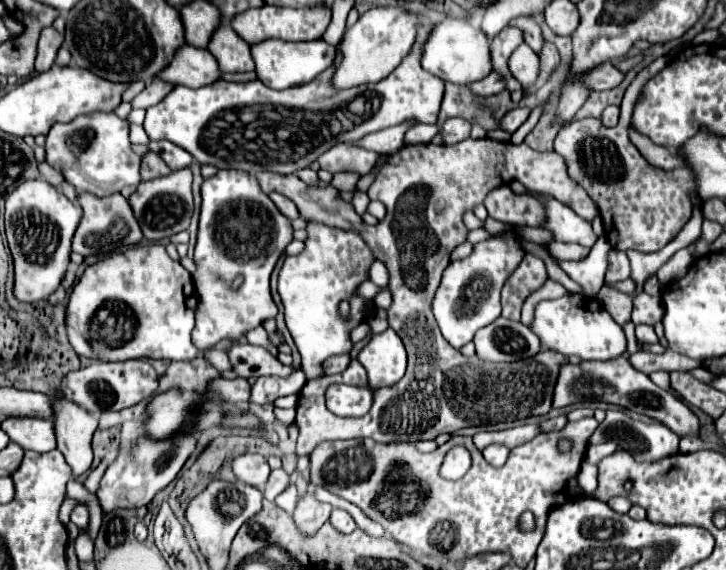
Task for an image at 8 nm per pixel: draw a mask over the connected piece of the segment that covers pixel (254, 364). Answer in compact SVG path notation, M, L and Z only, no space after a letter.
M234 343L228 355L232 361L232 369L244 379L262 377L262 375L288 377L290 373L294 373L292 365L282 365L266 349L250 345L250 343Z

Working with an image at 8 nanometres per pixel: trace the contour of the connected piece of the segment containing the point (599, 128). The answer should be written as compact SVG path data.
M628 91L626 97L630 109L626 109L624 121L620 121L618 127L608 129L600 123L600 119L572 121L558 133L554 151L566 159L570 177L578 181L596 201L608 243L620 251L636 249L642 253L654 253L668 245L670 239L674 239L686 225L686 221L690 221L694 207L688 199L688 193L696 189L696 183L690 169L682 167L674 171L662 171L652 167L638 153L636 145L630 143L628 137L630 115L638 93L632 95L632 91Z

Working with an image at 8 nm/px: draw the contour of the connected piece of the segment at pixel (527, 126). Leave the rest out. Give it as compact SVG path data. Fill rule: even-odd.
M538 105L538 107L534 107L532 109L532 113L530 113L530 117L526 119L526 123L518 129L518 131L514 131L512 133L512 139L510 139L510 143L514 143L514 145L520 145L522 141L524 141L524 137L534 129L534 125L536 125L536 121L538 121L538 117L542 115L542 111L544 111L544 105Z

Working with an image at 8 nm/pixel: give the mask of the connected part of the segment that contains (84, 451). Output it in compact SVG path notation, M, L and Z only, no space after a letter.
M60 391L52 401L54 409L58 409L58 417L54 417L58 449L62 451L66 463L72 467L74 477L78 477L90 469L92 463L90 441L92 433L98 427L98 419L90 415L86 409L68 401Z

